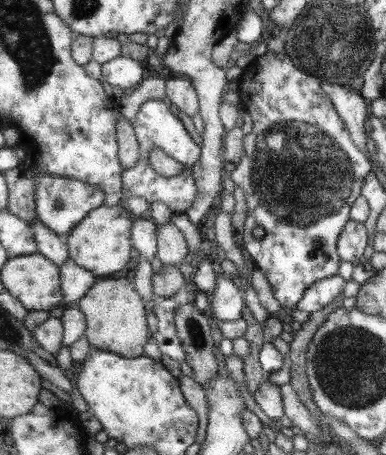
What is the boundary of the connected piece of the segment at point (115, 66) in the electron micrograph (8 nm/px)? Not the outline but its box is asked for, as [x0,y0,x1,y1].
[102,56,142,91]

